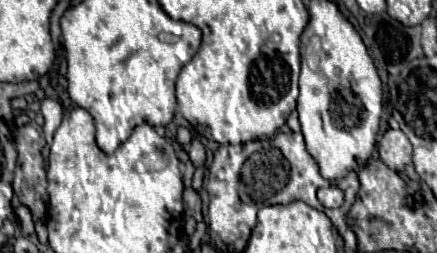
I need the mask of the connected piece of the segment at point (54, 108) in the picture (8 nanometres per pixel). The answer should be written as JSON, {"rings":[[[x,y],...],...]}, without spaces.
{"rings":[[[45,98],[40,102],[40,112],[44,117],[44,125],[42,128],[47,142],[46,146],[42,150],[42,156],[44,158],[46,168],[48,168],[48,155],[50,146],[53,142],[53,135],[61,124],[64,110],[58,101],[51,98]]]}

